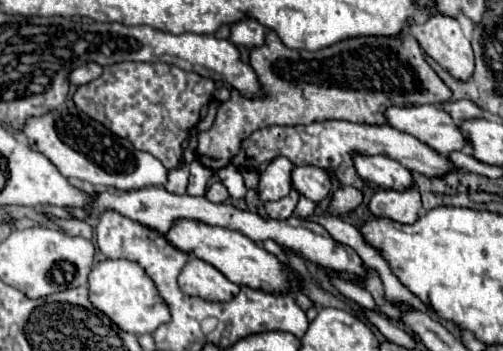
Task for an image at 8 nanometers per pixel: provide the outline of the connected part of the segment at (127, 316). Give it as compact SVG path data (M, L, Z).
M104 259L96 263L88 277L88 297L90 303L106 317L110 317L112 323L116 323L122 331L134 335L152 333L162 323L170 321L170 311L160 299L150 277L138 263L132 263L128 259Z

